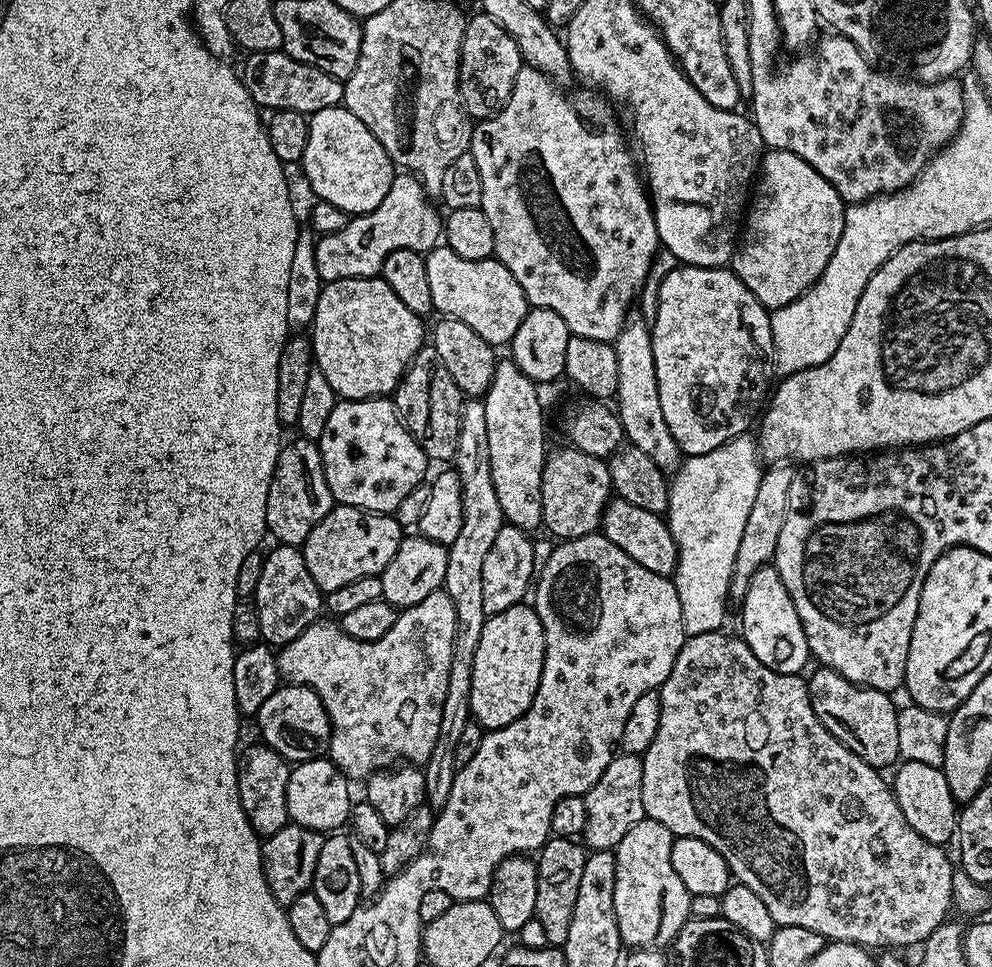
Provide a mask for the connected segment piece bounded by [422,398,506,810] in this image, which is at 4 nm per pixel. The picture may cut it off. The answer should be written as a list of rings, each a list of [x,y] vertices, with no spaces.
[[[468,398],[464,401],[462,410],[462,426],[458,434],[458,450],[454,461],[454,470],[462,482],[462,530],[452,544],[447,545],[448,561],[446,562],[446,578],[443,591],[447,592],[450,602],[454,602],[454,650],[450,658],[450,682],[446,682],[446,702],[442,706],[442,726],[438,734],[438,742],[434,742],[434,750],[430,758],[424,761],[424,798],[433,809],[444,807],[446,798],[450,798],[450,786],[454,786],[454,778],[458,771],[454,762],[454,750],[458,747],[458,737],[462,730],[470,723],[470,678],[474,670],[474,654],[478,654],[478,642],[482,638],[482,626],[488,620],[486,610],[482,607],[482,565],[498,530],[502,530],[506,523],[502,514],[502,506],[498,506],[498,494],[494,494],[494,482],[490,478],[490,446],[486,442],[486,410],[483,399]]]

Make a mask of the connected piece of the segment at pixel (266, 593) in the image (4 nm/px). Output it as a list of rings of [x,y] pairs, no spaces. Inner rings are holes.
[[[276,544],[273,549],[264,556],[262,579],[258,581],[254,603],[258,610],[260,640],[269,646],[283,646],[294,642],[294,638],[321,615],[322,593],[314,578],[310,578],[310,570],[306,570],[304,553],[299,547]]]

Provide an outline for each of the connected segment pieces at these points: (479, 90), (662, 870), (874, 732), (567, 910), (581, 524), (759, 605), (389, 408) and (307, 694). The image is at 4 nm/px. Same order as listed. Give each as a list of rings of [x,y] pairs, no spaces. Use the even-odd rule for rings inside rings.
[[[483,14],[469,19],[464,31],[464,42],[460,51],[460,99],[459,104],[473,121],[489,120],[506,106],[514,90],[514,82],[522,67],[520,51],[494,18]]]
[[[645,818],[626,830],[622,842],[618,842],[614,850],[614,918],[618,918],[621,945],[629,949],[660,950],[671,945],[692,916],[690,902],[693,896],[686,890],[686,886],[682,886],[682,878],[678,878],[674,866],[670,866],[673,839],[672,832],[666,830],[662,822]]]
[[[814,668],[807,682],[810,706],[814,706],[818,722],[822,722],[822,726],[826,726],[826,730],[830,730],[830,734],[842,742],[842,746],[858,754],[862,762],[877,770],[891,769],[901,759],[898,750],[898,704],[892,701],[893,697],[882,690],[864,688],[850,682],[832,668]]]
[[[552,836],[546,841],[535,861],[537,868],[538,890],[534,903],[535,917],[542,922],[549,945],[562,946],[570,930],[570,918],[574,918],[574,902],[578,899],[578,885],[582,882],[582,869],[586,866],[588,852],[579,839],[567,840]]]
[[[575,446],[549,451],[545,455],[542,470],[543,527],[549,528],[553,537],[560,536],[556,538],[566,541],[593,535],[600,528],[604,507],[613,496],[608,460],[599,460],[594,454]]]
[[[774,566],[760,568],[758,574],[750,578],[750,590],[746,590],[739,608],[741,628],[739,631],[750,646],[750,650],[754,650],[754,658],[758,658],[762,666],[770,666],[770,670],[778,674],[791,676],[801,675],[805,671],[803,668],[809,667],[810,653],[806,634],[802,630],[802,622],[798,618],[798,610],[794,610],[790,590],[786,590],[786,582],[782,582]]]
[[[388,398],[341,399],[331,411],[318,443],[326,486],[330,486],[330,494],[336,504],[365,508],[368,512],[392,514],[398,506],[402,506],[402,498],[406,498],[406,494],[410,494],[414,486],[425,483],[429,475],[428,455],[422,450],[422,446],[418,446],[418,442],[414,442],[408,427],[401,422],[400,415],[396,412],[395,403]]]
[[[289,683],[277,686],[274,694],[262,702],[262,710],[256,712],[254,723],[260,727],[259,739],[282,754],[286,761],[319,760],[328,756],[332,737],[330,718],[322,706],[322,698],[306,686]]]

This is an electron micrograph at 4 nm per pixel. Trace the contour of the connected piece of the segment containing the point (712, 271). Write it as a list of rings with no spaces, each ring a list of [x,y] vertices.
[[[676,266],[673,272],[665,274],[664,281],[661,282],[660,289],[656,292],[656,300],[656,317],[651,317],[650,327],[652,349],[654,350],[654,370],[658,378],[658,402],[662,402],[662,414],[666,418],[666,426],[670,426],[670,434],[674,434],[674,442],[678,442],[680,451],[685,457],[710,454],[710,450],[718,450],[718,446],[730,442],[735,436],[745,435],[751,424],[753,427],[754,421],[773,387],[772,376],[777,375],[777,370],[774,362],[774,338],[772,337],[772,318],[769,309],[762,307],[758,298],[754,298],[754,294],[750,294],[750,290],[728,266],[722,268]]]

